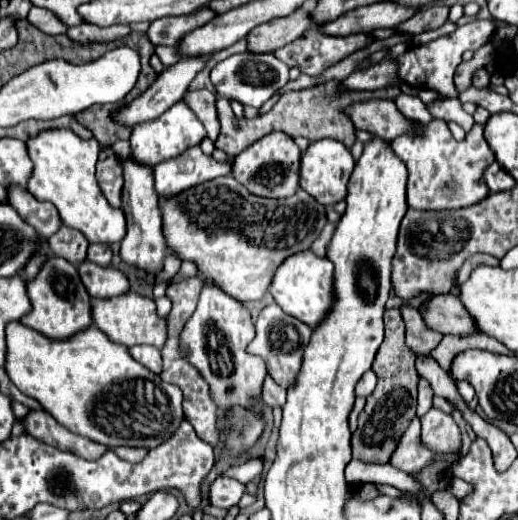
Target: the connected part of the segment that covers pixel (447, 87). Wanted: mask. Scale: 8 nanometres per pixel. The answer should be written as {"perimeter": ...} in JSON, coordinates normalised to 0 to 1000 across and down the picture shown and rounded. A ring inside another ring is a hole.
{"perimeter":[[[913,38],[898,50],[886,50],[878,62],[851,69],[820,88],[797,88],[786,96],[786,104],[778,104],[770,112],[770,146],[786,158],[793,158],[793,165],[805,169],[832,169],[844,181],[859,185],[859,188],[878,188],[882,185],[882,165],[875,158],[878,146],[878,131],[890,123],[890,104],[898,96],[921,96],[929,92],[940,73],[948,69],[948,62],[956,58],[956,42],[952,38]]]}

